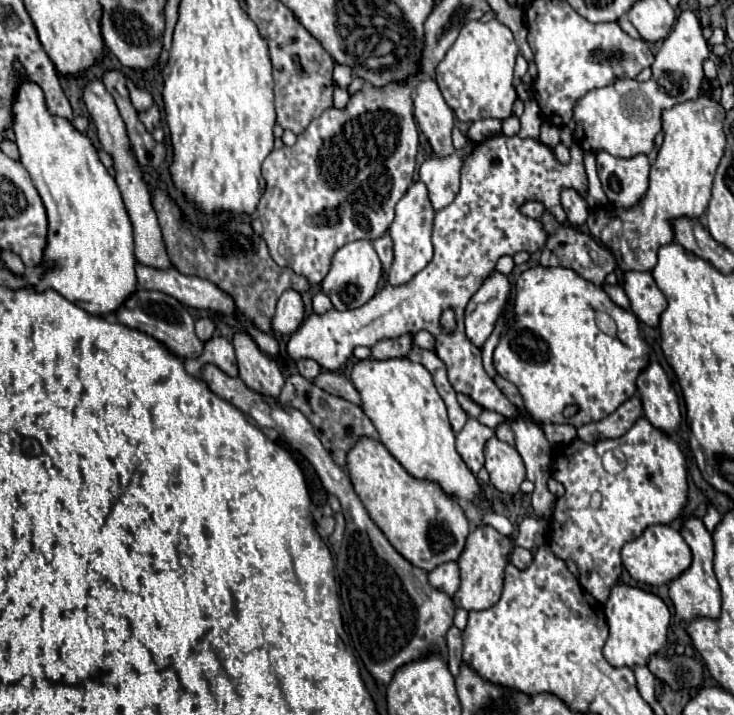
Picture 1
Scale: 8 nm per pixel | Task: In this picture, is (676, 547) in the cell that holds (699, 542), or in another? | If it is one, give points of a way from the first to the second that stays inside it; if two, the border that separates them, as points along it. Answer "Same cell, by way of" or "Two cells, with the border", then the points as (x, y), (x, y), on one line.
Two cells, with the border (669, 586), (674, 579), (677, 579), (684, 571), (687, 571), (687, 568), (690, 568), (691, 565), (691, 549), (682, 537), (681, 531)

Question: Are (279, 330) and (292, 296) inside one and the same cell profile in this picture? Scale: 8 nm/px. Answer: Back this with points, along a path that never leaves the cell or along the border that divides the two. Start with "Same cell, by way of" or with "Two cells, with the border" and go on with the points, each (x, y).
Same cell, by way of (287, 313)

